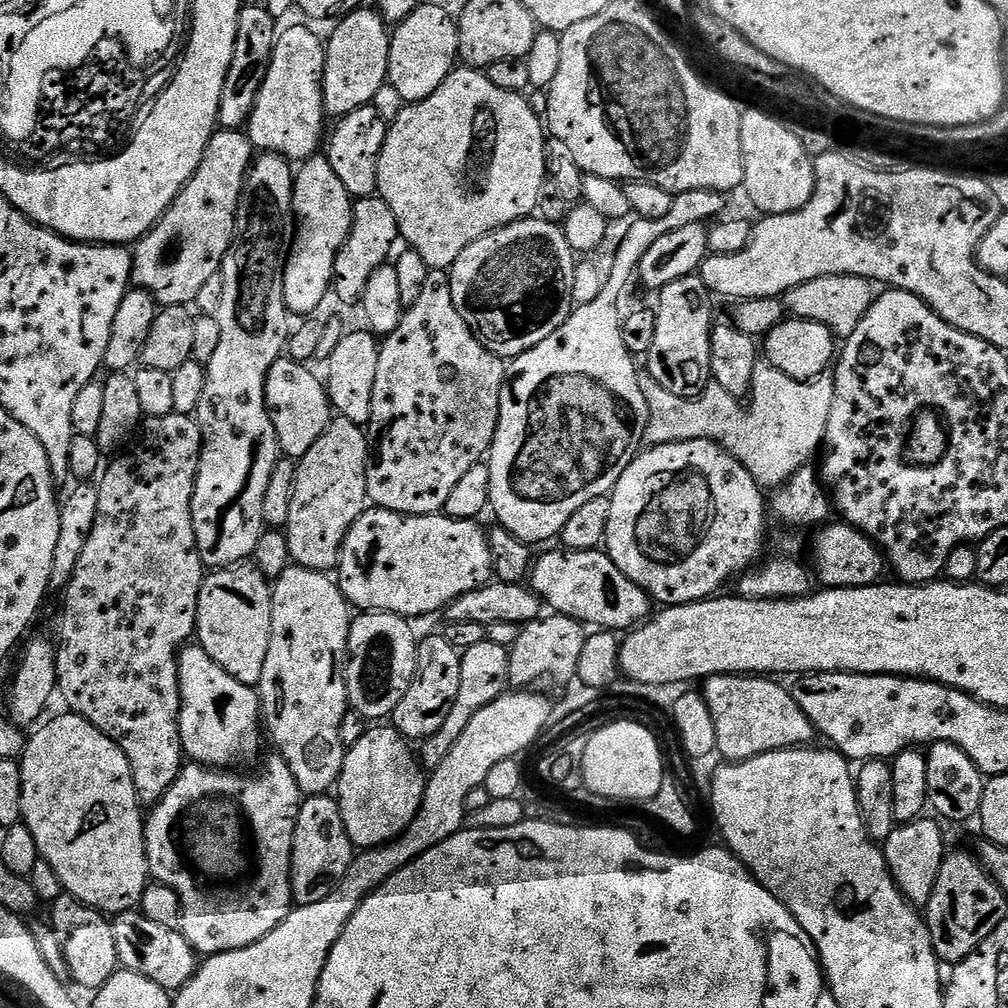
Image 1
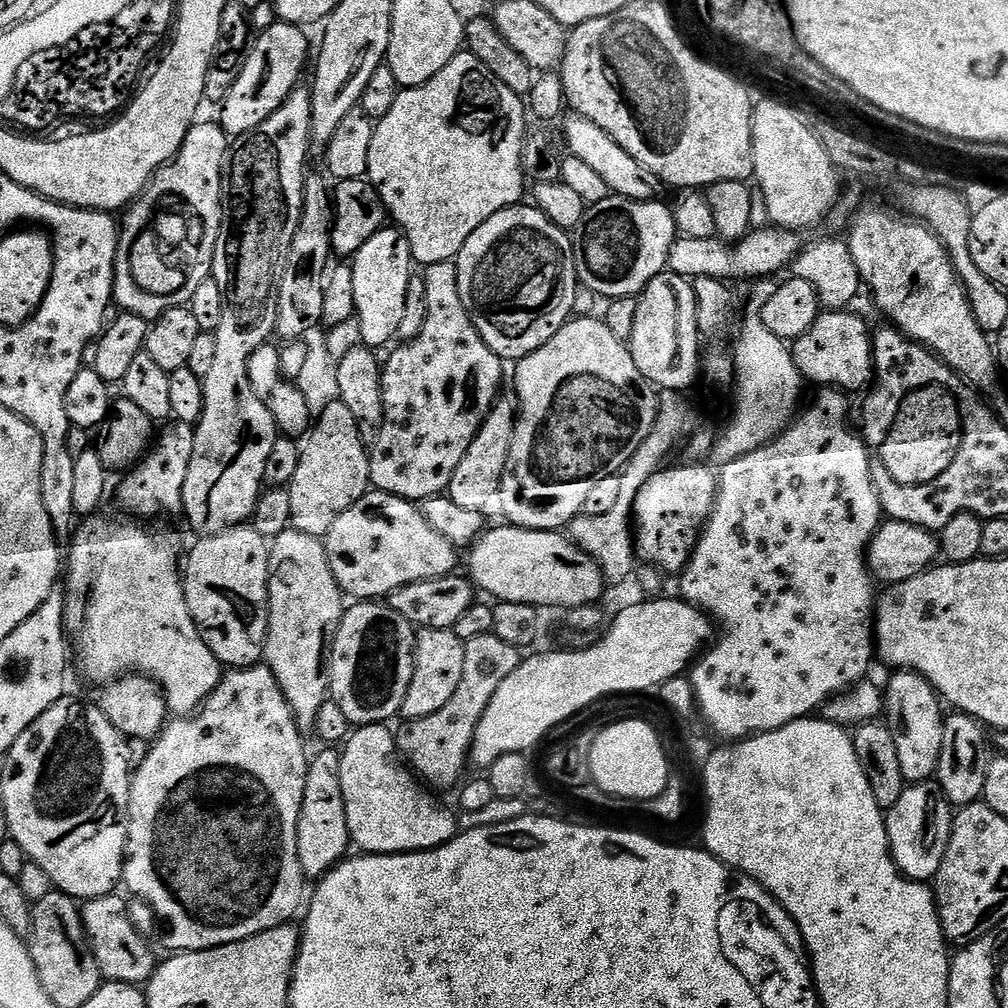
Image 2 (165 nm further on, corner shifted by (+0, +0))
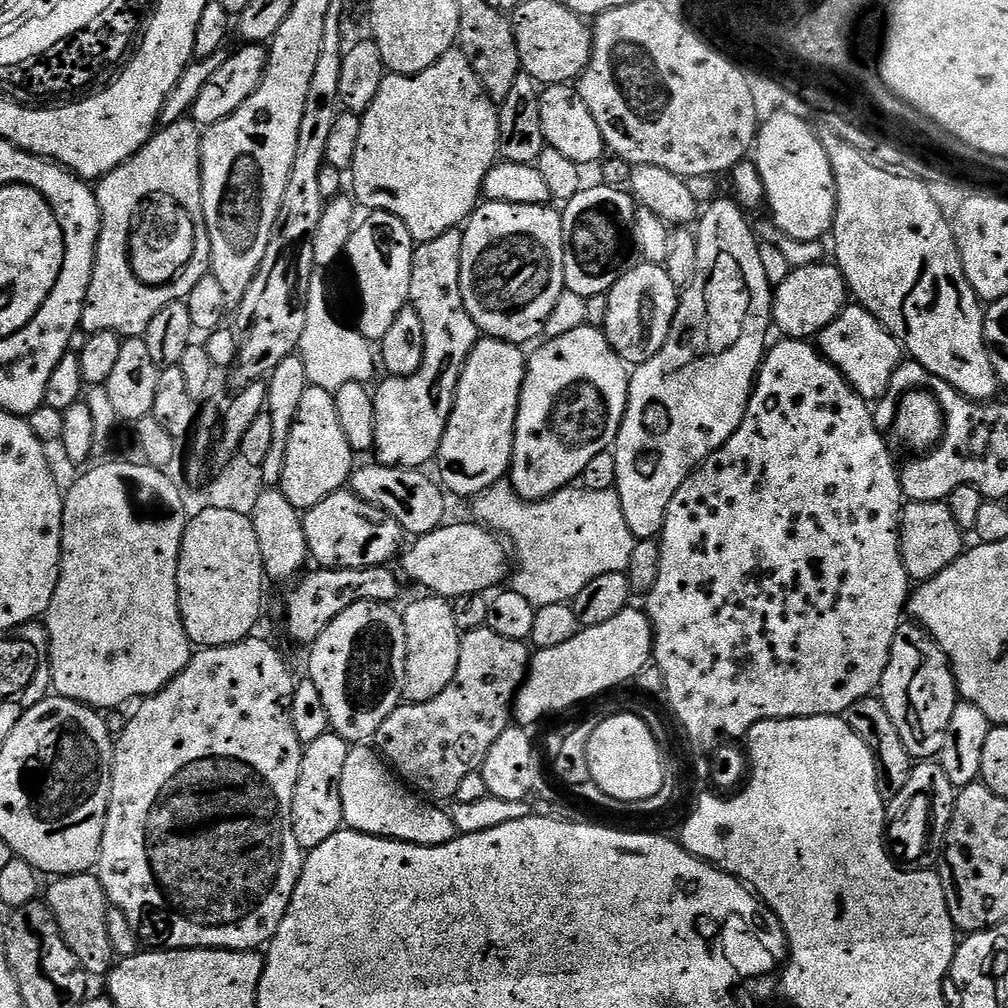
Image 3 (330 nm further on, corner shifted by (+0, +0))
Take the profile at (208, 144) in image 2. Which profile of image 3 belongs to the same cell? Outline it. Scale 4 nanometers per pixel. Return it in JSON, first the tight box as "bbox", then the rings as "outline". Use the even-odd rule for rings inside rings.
{"bbox":[80,118,204,338],"outline":[[[191,118],[166,124],[153,134],[128,161],[120,164],[114,170],[110,170],[105,176],[101,176],[95,185],[94,191],[100,211],[100,237],[96,243],[94,270],[90,278],[90,286],[86,290],[86,302],[82,306],[80,328],[83,331],[86,330],[85,333],[113,332],[114,335],[121,338],[143,337],[145,330],[154,318],[154,314],[158,314],[158,310],[162,310],[162,306],[170,306],[170,302],[179,301],[176,296],[168,296],[168,292],[150,292],[150,290],[142,288],[144,278],[140,278],[140,274],[134,266],[136,238],[142,240],[140,244],[144,244],[144,248],[150,246],[152,238],[156,238],[156,236],[166,240],[164,230],[172,224],[172,218],[166,218],[166,216],[170,216],[172,194],[176,194],[176,198],[180,198],[190,208],[196,204],[194,206],[196,214],[204,214],[202,170],[200,169],[201,125]]]}

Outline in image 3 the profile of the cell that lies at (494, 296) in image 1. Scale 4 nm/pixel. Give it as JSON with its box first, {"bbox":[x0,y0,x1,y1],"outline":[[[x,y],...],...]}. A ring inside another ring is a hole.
{"bbox":[462,200,566,345],"outline":[[[489,200],[481,203],[472,211],[463,225],[462,231],[462,302],[466,302],[466,310],[470,318],[474,318],[476,327],[485,337],[494,340],[505,340],[511,344],[527,345],[527,340],[532,340],[536,335],[543,333],[547,326],[550,314],[558,305],[559,296],[566,291],[564,287],[564,217],[559,211],[556,212],[548,204],[511,204],[501,200]]]}

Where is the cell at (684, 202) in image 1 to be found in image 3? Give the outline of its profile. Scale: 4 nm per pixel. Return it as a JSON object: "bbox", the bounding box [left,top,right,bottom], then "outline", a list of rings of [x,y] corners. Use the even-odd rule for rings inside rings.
{"bbox":[614,198,774,542],"outline":[[[728,198],[728,200],[716,200],[712,205],[705,207],[703,211],[701,211],[698,217],[698,223],[695,225],[694,231],[696,233],[696,245],[698,246],[698,270],[694,274],[694,282],[690,282],[687,284],[682,291],[680,292],[680,305],[678,306],[678,310],[674,316],[674,322],[670,326],[670,334],[666,338],[666,342],[662,346],[662,350],[658,350],[658,354],[654,354],[654,358],[650,358],[644,364],[639,365],[631,373],[630,379],[628,381],[628,409],[626,410],[626,414],[624,415],[624,421],[622,422],[622,426],[620,427],[620,433],[616,435],[616,442],[614,445],[614,455],[616,458],[616,486],[614,491],[618,494],[618,498],[622,502],[622,514],[626,517],[626,526],[630,526],[630,534],[634,534],[637,538],[637,541],[644,542],[644,540],[652,540],[655,541],[661,530],[664,528],[664,519],[666,518],[666,514],[668,513],[668,507],[670,506],[670,502],[674,498],[674,494],[678,494],[678,490],[682,486],[684,482],[686,482],[689,476],[692,475],[693,472],[696,471],[697,468],[700,467],[704,461],[708,460],[714,453],[717,452],[719,448],[723,448],[725,442],[727,442],[730,437],[738,430],[738,426],[742,426],[742,422],[744,421],[744,415],[746,414],[746,410],[748,409],[748,403],[750,402],[750,398],[752,397],[752,389],[756,383],[756,376],[760,372],[760,366],[764,362],[764,358],[766,355],[766,349],[769,347],[770,339],[768,340],[768,328],[773,327],[772,322],[772,294],[774,291],[774,287],[767,280],[765,267],[762,266],[761,255],[759,253],[761,241],[758,239],[757,233],[754,231],[754,224],[748,221],[749,213],[745,211],[745,209],[741,208],[739,204],[736,203],[735,199]]]}

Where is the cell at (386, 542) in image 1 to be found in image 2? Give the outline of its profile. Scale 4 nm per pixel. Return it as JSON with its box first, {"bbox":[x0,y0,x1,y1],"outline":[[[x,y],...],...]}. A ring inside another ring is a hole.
{"bbox":[322,490,457,602],"outline":[[[369,490],[350,510],[338,514],[322,539],[340,591],[356,602],[376,602],[410,582],[426,582],[457,571],[455,546],[426,522],[413,501],[394,494]]]}

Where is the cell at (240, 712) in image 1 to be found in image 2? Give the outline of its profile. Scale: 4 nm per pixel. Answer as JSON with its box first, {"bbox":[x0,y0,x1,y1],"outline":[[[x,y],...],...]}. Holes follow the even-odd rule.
{"bbox":[64,514,222,718],"outline":[[[93,514],[87,519],[83,521],[75,529],[74,535],[72,537],[72,543],[67,545],[66,548],[66,580],[68,576],[68,584],[66,583],[66,591],[64,594],[64,626],[67,632],[67,635],[70,637],[70,644],[71,647],[74,649],[74,660],[80,663],[80,668],[84,671],[84,676],[88,680],[93,680],[96,683],[96,686],[103,686],[108,683],[109,680],[115,680],[121,674],[139,674],[141,676],[149,676],[150,679],[155,680],[157,684],[160,685],[161,688],[164,690],[164,700],[168,704],[168,711],[171,713],[173,717],[176,718],[183,718],[185,716],[192,715],[193,712],[196,711],[197,708],[203,704],[205,698],[213,692],[214,689],[218,686],[218,682],[220,681],[222,675],[222,665],[220,663],[220,659],[214,654],[214,650],[210,650],[210,646],[206,646],[206,642],[202,642],[202,634],[198,634],[198,626],[194,626],[194,618],[190,618],[190,610],[186,606],[186,598],[184,597],[184,585],[182,583],[182,568],[181,565],[178,563],[176,564],[176,548],[174,545],[171,544],[170,541],[167,540],[166,537],[163,536],[160,532],[147,532],[146,529],[143,528],[140,523],[137,522],[135,519],[132,518],[124,518],[128,520],[107,520],[106,517],[100,516],[101,514]]]}

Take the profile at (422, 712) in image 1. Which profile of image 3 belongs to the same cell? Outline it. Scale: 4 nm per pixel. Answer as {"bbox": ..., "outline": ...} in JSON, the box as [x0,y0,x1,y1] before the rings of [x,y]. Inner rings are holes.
{"bbox":[403,594,461,704],"outline":[[[424,594],[421,600],[416,600],[408,609],[403,609],[404,625],[406,626],[406,686],[404,700],[409,704],[430,702],[430,698],[438,698],[450,682],[454,682],[454,670],[458,670],[458,654],[460,653],[461,633],[454,626],[454,610],[452,600],[435,594]]]}

